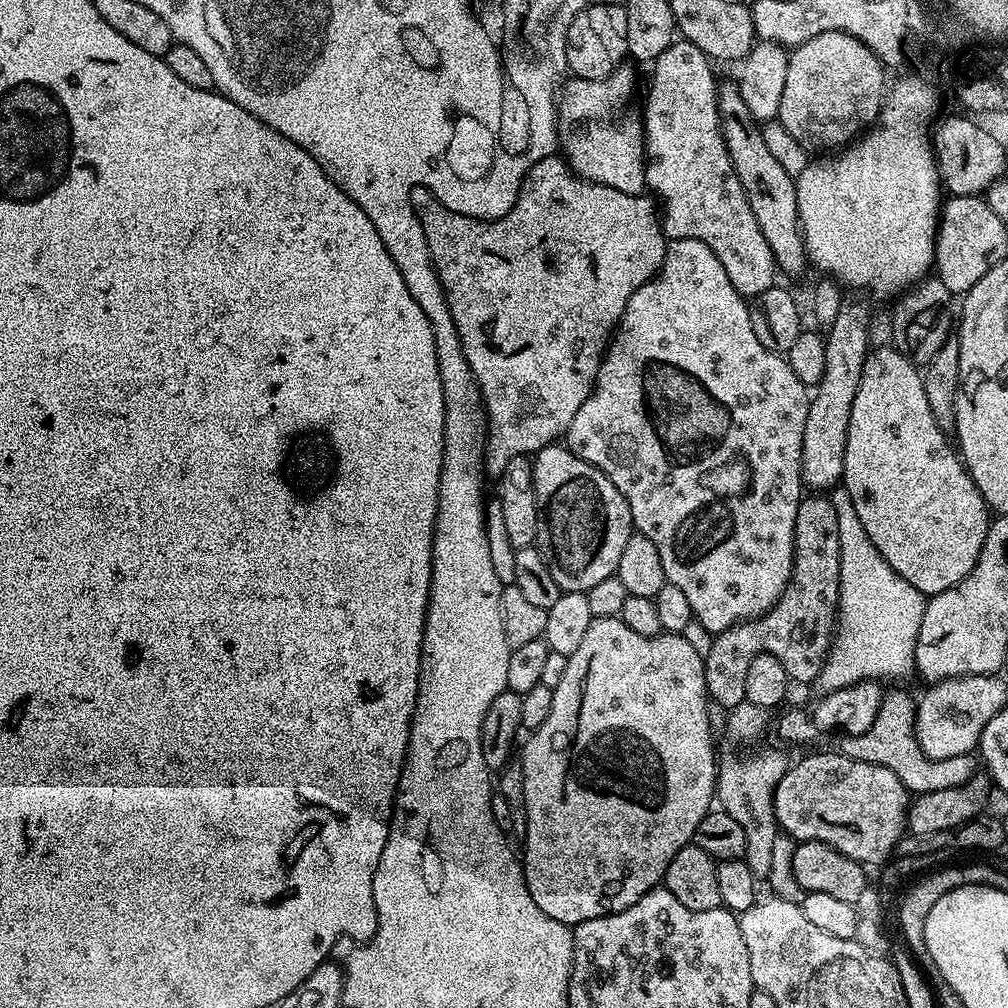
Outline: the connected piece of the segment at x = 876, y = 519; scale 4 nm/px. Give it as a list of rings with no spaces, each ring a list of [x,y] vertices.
[[[873,347],[862,366],[862,382],[850,406],[842,485],[850,492],[858,519],[882,559],[925,597],[936,596],[974,570],[982,542],[986,542],[990,509],[949,433],[938,426],[926,402],[921,369],[895,347],[887,347]]]

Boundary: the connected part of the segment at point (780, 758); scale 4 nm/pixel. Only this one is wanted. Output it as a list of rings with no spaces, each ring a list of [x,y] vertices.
[[[760,748],[745,756],[728,756],[719,761],[716,774],[716,795],[719,807],[746,833],[744,860],[758,878],[768,876],[770,892],[784,901],[800,904],[804,900],[804,888],[793,877],[793,854],[797,843],[790,836],[778,832],[776,815],[772,809],[772,795],[776,783],[787,774],[790,759],[776,748]]]

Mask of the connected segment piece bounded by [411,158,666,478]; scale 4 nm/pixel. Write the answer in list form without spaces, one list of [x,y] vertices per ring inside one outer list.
[[[545,158],[534,162],[524,175],[518,198],[512,209],[497,220],[480,220],[476,216],[458,214],[450,210],[447,203],[435,199],[429,188],[413,188],[412,209],[420,220],[420,229],[428,243],[428,253],[432,259],[434,270],[444,288],[444,297],[448,303],[450,314],[454,318],[454,326],[458,338],[462,342],[462,350],[466,354],[466,362],[476,377],[479,395],[482,397],[482,408],[488,411],[486,416],[486,436],[488,445],[482,448],[482,468],[492,478],[499,478],[506,466],[515,456],[531,457],[542,451],[548,444],[555,444],[567,433],[570,422],[574,422],[574,414],[582,410],[582,402],[592,392],[596,384],[596,375],[600,369],[600,361],[620,323],[626,310],[626,302],[634,290],[638,290],[646,281],[651,280],[660,271],[664,262],[666,237],[662,227],[662,216],[657,205],[647,200],[647,195],[631,196],[622,194],[622,190],[614,190],[610,186],[595,184],[575,175],[563,158]]]

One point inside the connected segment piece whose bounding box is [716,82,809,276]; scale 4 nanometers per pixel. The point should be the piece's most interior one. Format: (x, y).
(771, 192)

